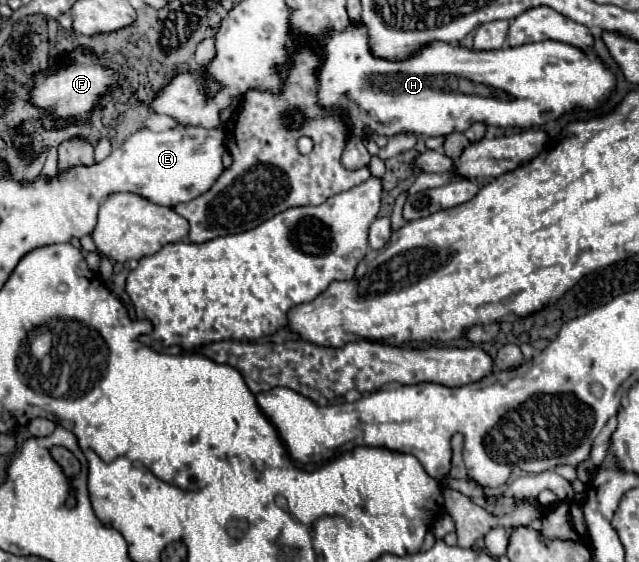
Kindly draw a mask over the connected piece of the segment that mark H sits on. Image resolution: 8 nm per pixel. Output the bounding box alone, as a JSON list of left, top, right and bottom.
[317,24,617,136]

